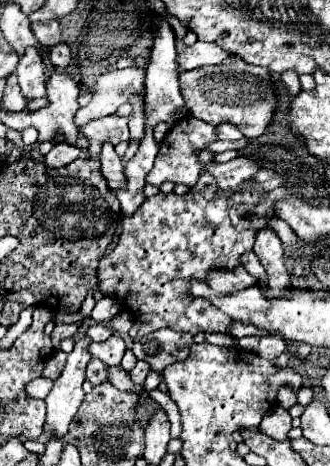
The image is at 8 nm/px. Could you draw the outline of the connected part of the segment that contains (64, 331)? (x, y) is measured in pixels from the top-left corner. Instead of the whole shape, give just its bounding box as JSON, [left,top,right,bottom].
[50,323,79,351]

